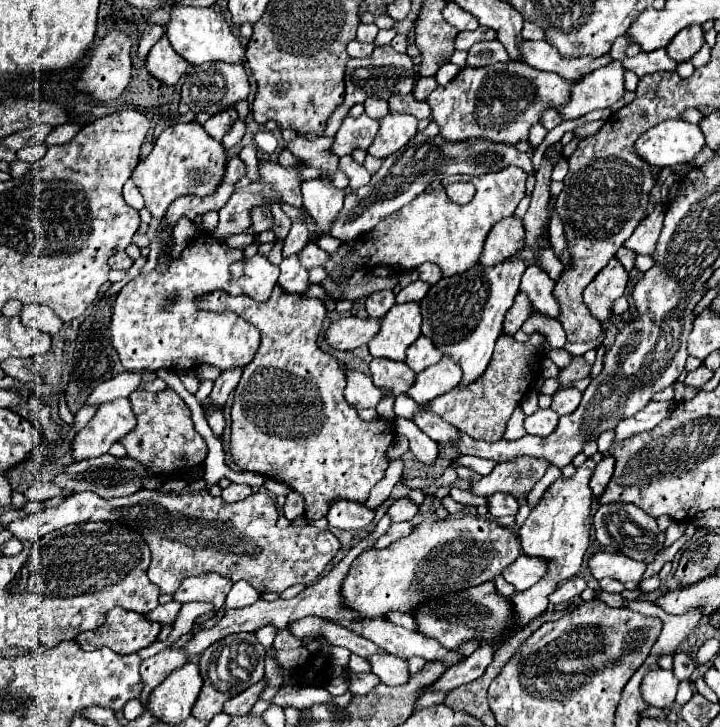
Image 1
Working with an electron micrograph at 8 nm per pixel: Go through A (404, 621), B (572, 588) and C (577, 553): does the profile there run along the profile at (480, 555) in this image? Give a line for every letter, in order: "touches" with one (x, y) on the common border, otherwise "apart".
A: touches (399, 611)
B: apart
C: touches (519, 542)

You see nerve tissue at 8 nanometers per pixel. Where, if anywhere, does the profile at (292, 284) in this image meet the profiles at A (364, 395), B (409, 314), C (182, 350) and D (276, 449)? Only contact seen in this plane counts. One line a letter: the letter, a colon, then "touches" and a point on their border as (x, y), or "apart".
A: apart
B: apart
C: touches (278, 274)
D: touches (288, 291)

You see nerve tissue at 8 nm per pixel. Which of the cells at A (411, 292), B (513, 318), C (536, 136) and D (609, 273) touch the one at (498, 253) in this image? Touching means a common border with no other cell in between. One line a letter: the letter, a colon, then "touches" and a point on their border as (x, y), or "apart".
A: apart
B: apart
C: apart
D: apart

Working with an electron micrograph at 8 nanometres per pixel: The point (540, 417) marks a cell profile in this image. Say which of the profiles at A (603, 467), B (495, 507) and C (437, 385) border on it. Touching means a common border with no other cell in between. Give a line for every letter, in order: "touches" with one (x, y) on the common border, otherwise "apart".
A: apart
B: apart
C: apart

